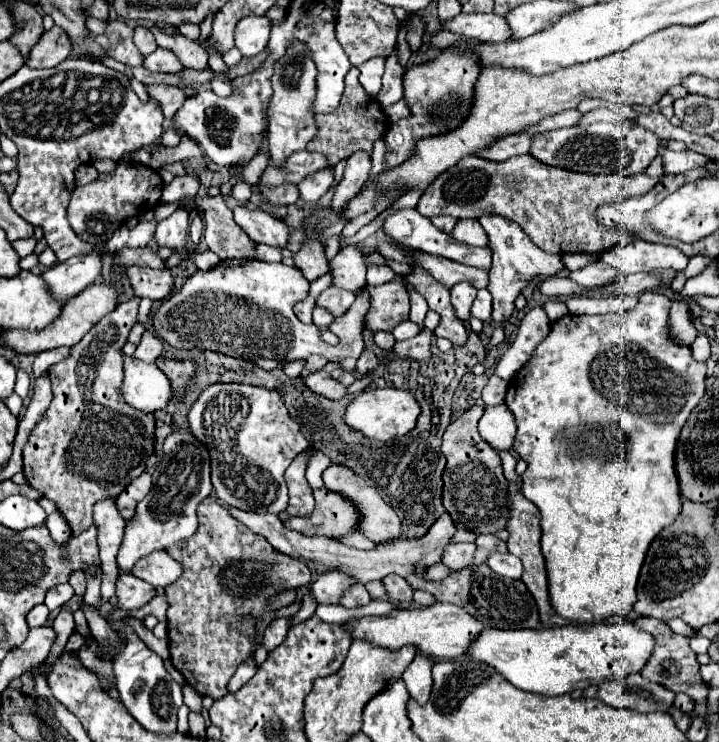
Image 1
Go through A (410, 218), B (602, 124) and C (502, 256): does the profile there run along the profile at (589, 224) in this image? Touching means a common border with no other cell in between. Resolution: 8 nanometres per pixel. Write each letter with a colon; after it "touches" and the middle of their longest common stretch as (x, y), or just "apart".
A: touches (422, 214)
B: touches (582, 172)
C: touches (523, 233)

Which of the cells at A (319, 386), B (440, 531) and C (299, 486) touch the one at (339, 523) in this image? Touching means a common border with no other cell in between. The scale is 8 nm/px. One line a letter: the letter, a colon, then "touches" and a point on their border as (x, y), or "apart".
A: apart
B: touches (307, 535)
C: touches (299, 516)

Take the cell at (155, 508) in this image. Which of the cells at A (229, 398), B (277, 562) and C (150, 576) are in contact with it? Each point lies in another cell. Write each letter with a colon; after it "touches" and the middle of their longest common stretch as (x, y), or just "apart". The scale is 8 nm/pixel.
A: touches (208, 454)
B: touches (197, 524)
C: touches (146, 555)

